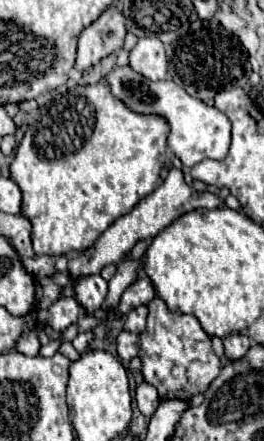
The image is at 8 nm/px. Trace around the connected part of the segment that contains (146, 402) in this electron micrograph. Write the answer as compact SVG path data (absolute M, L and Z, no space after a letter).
M141 383L137 389L135 389L135 401L137 401L137 407L139 411L149 419L153 415L153 411L157 409L159 405L159 393L153 385L149 383Z

